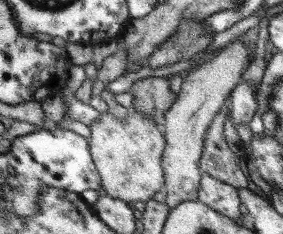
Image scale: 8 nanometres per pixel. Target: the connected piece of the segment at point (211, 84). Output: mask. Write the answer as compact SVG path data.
M235 39L223 48L210 61L194 66L184 77L179 98L171 106L165 118L166 155L163 156L163 169L166 170L165 202L171 207L177 207L184 201L199 199L202 187L202 171L199 159L203 155L205 136L214 119L230 106L233 91L241 83L241 75L253 61L251 47L247 47L241 39Z

